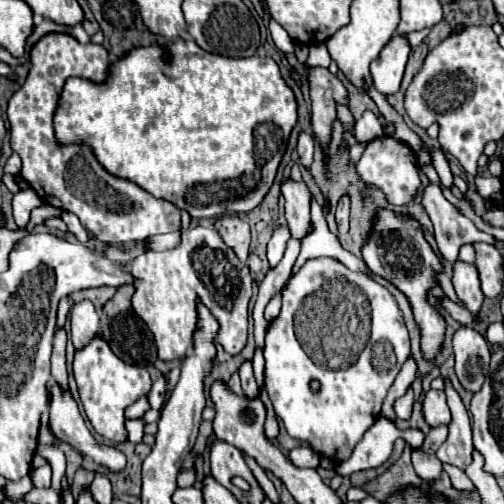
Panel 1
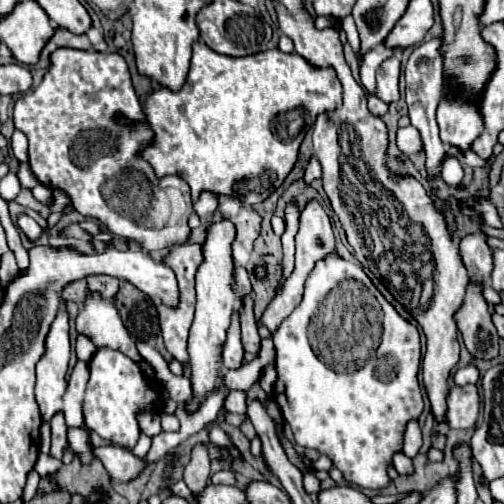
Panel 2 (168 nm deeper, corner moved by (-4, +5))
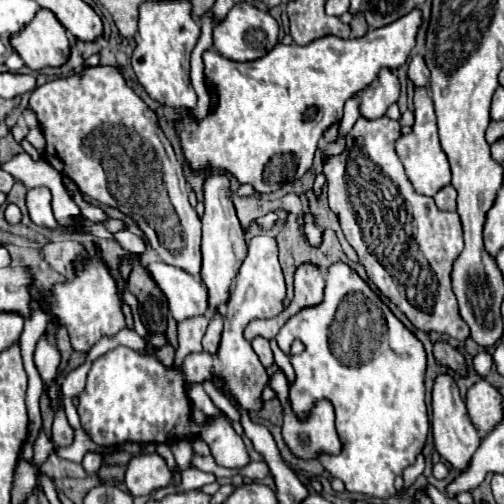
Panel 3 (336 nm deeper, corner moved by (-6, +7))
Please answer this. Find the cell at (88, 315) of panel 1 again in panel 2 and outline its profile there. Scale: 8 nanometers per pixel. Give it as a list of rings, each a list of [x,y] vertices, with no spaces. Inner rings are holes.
[[[78,334],[78,340],[76,340],[76,356],[78,356],[78,360],[90,362],[94,352],[96,352],[94,342],[86,334]]]

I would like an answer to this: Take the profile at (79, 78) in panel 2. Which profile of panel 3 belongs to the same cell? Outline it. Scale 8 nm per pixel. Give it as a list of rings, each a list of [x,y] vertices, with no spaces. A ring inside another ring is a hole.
[[[94,66],[84,72],[48,82],[32,92],[30,108],[38,114],[38,122],[42,124],[42,132],[46,138],[44,158],[62,174],[70,176],[82,194],[116,206],[130,218],[134,218],[146,234],[148,244],[160,254],[160,258],[176,268],[186,270],[194,278],[200,278],[202,252],[200,252],[200,218],[188,202],[188,188],[182,172],[182,164],[178,162],[172,144],[166,140],[156,114],[134,94],[134,90],[126,84],[122,74],[112,66]]]

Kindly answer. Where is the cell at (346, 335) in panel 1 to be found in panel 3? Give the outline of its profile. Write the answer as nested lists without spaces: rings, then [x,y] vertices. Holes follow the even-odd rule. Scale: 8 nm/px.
[[[344,262],[330,266],[326,274],[324,300],[316,308],[304,308],[304,312],[292,316],[292,320],[288,320],[288,324],[284,324],[276,334],[278,348],[284,354],[290,354],[290,344],[294,340],[302,340],[306,350],[298,356],[290,356],[296,370],[296,382],[290,386],[292,408],[296,408],[296,412],[308,412],[316,400],[332,400],[336,408],[336,430],[340,432],[340,440],[344,440],[344,452],[336,456],[320,456],[322,466],[334,478],[340,478],[348,492],[362,492],[376,498],[394,496],[396,476],[400,476],[406,466],[414,464],[418,454],[422,454],[430,428],[424,404],[426,352],[422,342]]]

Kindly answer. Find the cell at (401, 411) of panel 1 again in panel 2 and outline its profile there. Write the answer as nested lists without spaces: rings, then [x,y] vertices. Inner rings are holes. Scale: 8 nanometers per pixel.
[[[412,418],[412,420],[408,420],[408,424],[406,424],[406,432],[404,432],[404,454],[408,456],[408,458],[412,458],[418,450],[420,450],[420,446],[422,446],[422,436],[420,436],[420,424],[418,424],[418,420],[416,418]]]

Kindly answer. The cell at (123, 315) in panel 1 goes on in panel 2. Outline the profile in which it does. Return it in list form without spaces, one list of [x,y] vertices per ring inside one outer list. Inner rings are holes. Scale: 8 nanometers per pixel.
[[[120,282],[120,290],[116,294],[114,304],[120,312],[126,330],[134,340],[148,342],[160,334],[158,314],[152,300],[130,282]]]

